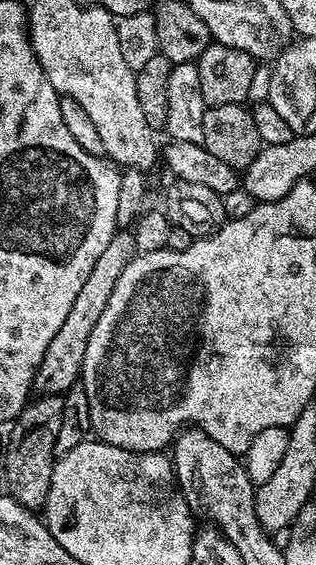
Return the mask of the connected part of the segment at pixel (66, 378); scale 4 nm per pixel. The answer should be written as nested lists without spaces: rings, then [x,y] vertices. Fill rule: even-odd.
[[[118,229],[111,236],[111,244],[95,260],[95,268],[87,276],[79,296],[75,296],[75,304],[71,304],[71,312],[67,312],[67,320],[63,320],[63,328],[55,332],[55,340],[47,344],[47,352],[43,352],[43,360],[37,369],[33,381],[33,389],[38,395],[60,394],[64,396],[79,382],[83,368],[83,356],[87,353],[87,340],[91,340],[91,331],[99,324],[99,316],[103,316],[103,308],[107,308],[107,300],[111,300],[111,292],[115,292],[115,284],[119,276],[123,276],[123,268],[131,264],[139,251],[135,244],[132,229]]]

